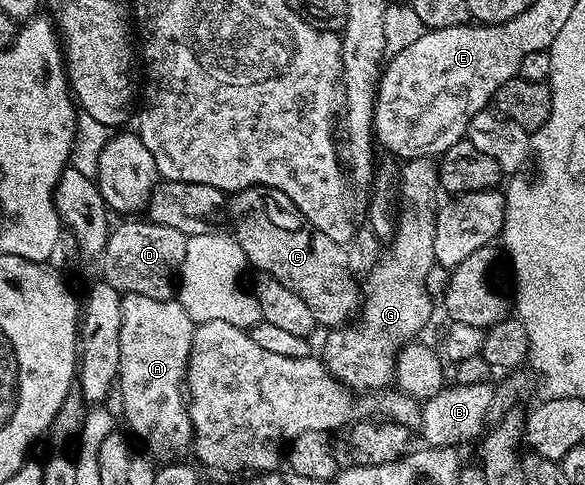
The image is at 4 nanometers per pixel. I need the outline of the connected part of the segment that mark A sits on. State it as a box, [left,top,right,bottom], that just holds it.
[116,292,195,462]

